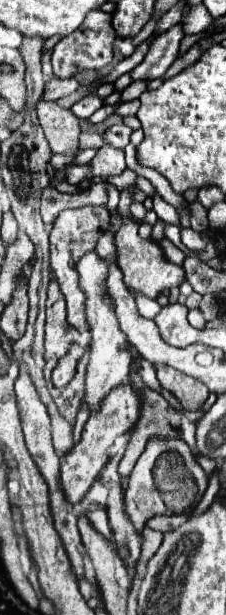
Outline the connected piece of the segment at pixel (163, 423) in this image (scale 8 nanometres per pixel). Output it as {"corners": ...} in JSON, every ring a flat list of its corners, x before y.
{"corners":[[129,373,129,379,139,391,143,391,143,411,133,429,133,439,129,441,127,453,119,465,123,487,128,485,129,473,135,467,135,461,143,453,145,443,151,435,167,435,167,437,181,435,179,413,175,409,171,409,169,405,165,405,163,397,157,391,151,391,149,387,145,387,145,383,141,381,139,375]]}

